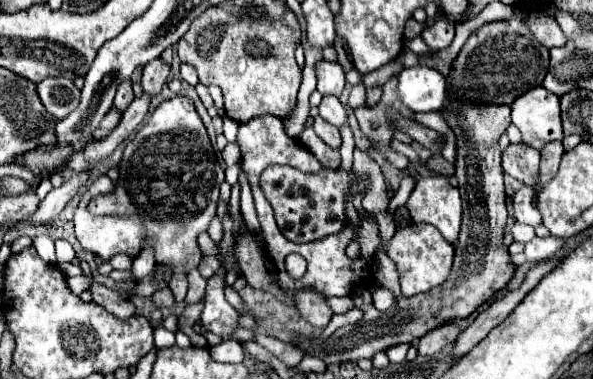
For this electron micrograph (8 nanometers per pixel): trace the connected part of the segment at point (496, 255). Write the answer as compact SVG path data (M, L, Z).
M450 99L448 105L442 109L442 117L456 135L456 177L458 177L458 183L460 183L458 189L460 189L462 207L464 207L462 229L460 229L460 237L454 245L456 255L454 255L454 265L452 265L450 277L442 285L438 285L438 287L434 287L434 289L430 289L422 295L402 297L400 283L398 283L396 271L394 271L394 263L390 261L390 257L384 255L384 251L378 251L375 256L373 273L383 287L392 291L394 305L388 311L378 311L372 305L370 291L368 289L356 289L352 299L354 299L356 307L364 309L364 317L358 323L354 323L354 327L344 325L344 327L336 329L322 343L314 343L314 339L298 339L298 347L304 355L312 355L312 357L318 357L318 359L352 359L352 363L356 363L358 359L364 359L364 357L372 359L378 351L386 351L394 345L400 345L400 343L410 345L416 339L420 339L422 335L440 327L442 323L448 323L448 321L454 321L454 319L464 319L464 317L472 315L482 303L492 299L514 277L516 265L510 261L510 253L504 245L504 227L506 227L508 213L506 213L506 193L504 193L504 171L502 171L502 165L500 165L500 153L502 151L498 147L500 135L510 125L510 107L508 105L476 105L476 103L468 103L468 101L460 101L460 99Z

